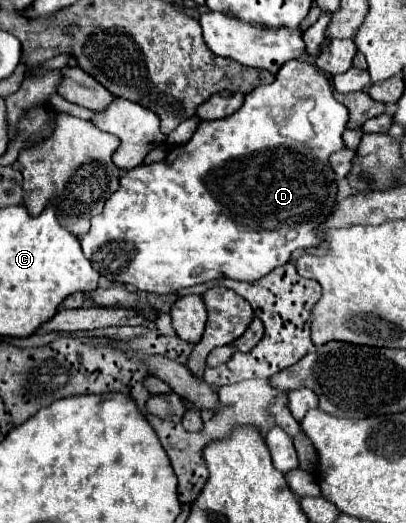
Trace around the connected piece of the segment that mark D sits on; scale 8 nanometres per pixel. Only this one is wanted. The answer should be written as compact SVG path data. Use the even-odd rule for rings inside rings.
M290 60L286 62L276 80L268 86L258 86L256 90L252 90L246 100L244 106L234 112L230 118L222 118L222 120L214 120L214 122L200 122L196 134L192 136L192 140L186 146L178 146L174 156L168 156L164 162L160 164L150 164L150 166L138 166L132 168L130 172L126 172L120 178L120 188L106 200L104 210L92 218L92 226L90 230L82 236L80 244L82 244L82 252L84 256L90 260L90 264L94 266L94 270L98 274L102 274L104 278L108 278L110 282L122 282L122 284L130 284L142 292L154 292L154 294L172 294L180 288L186 286L194 286L194 284L202 284L208 280L216 280L216 278L232 278L232 280L258 280L262 276L266 276L270 270L286 264L292 256L294 250L298 248L310 248L318 244L316 238L316 226L320 222L324 222L324 218L328 216L334 200L336 200L336 184L334 184L334 172L328 164L328 158L332 152L342 150L344 142L342 142L342 132L346 128L348 122L348 110L344 104L340 104L334 96L332 96L332 86L326 78L324 72L320 72L316 66L308 64L308 62L300 62L300 60ZM300 98L312 98L316 104L314 108L308 112L310 116L310 126L312 126L312 136L304 138L304 140L292 140L286 138L282 134L282 128L288 120L290 110L294 108L294 104Z

